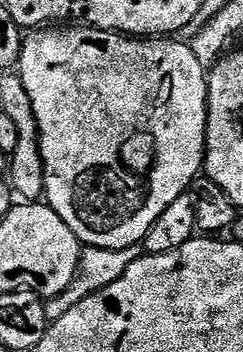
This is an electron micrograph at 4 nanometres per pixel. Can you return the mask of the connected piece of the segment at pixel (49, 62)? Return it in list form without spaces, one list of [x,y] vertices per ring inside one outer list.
[[[44,26],[36,28],[26,33],[23,41],[23,49],[19,55],[17,65],[17,75],[25,82],[25,90],[29,94],[29,102],[33,102],[33,114],[35,121],[39,127],[39,156],[43,160],[45,166],[45,200],[50,204],[51,208],[64,219],[66,226],[73,230],[73,234],[77,236],[83,246],[89,248],[104,248],[105,250],[121,250],[122,248],[134,248],[142,245],[143,240],[149,234],[149,230],[153,226],[153,222],[157,222],[157,218],[161,218],[162,212],[166,210],[172,202],[177,202],[177,198],[181,198],[194,185],[197,177],[205,168],[205,147],[207,132],[207,78],[208,69],[201,66],[201,62],[197,62],[197,54],[193,54],[190,43],[179,41],[179,38],[136,38],[128,36],[122,32],[106,32],[103,28],[92,28],[90,26]]]

